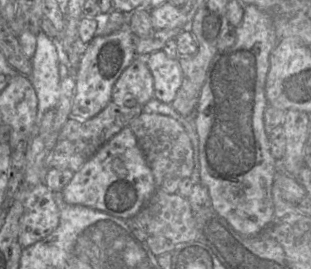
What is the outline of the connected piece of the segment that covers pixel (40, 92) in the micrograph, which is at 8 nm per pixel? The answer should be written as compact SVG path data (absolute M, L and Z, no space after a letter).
M44 32L36 35L36 51L31 59L32 73L29 76L37 95L38 106L36 115L36 125L39 127L41 120L47 110L55 109L60 97L60 76L59 76L59 45L57 45Z

